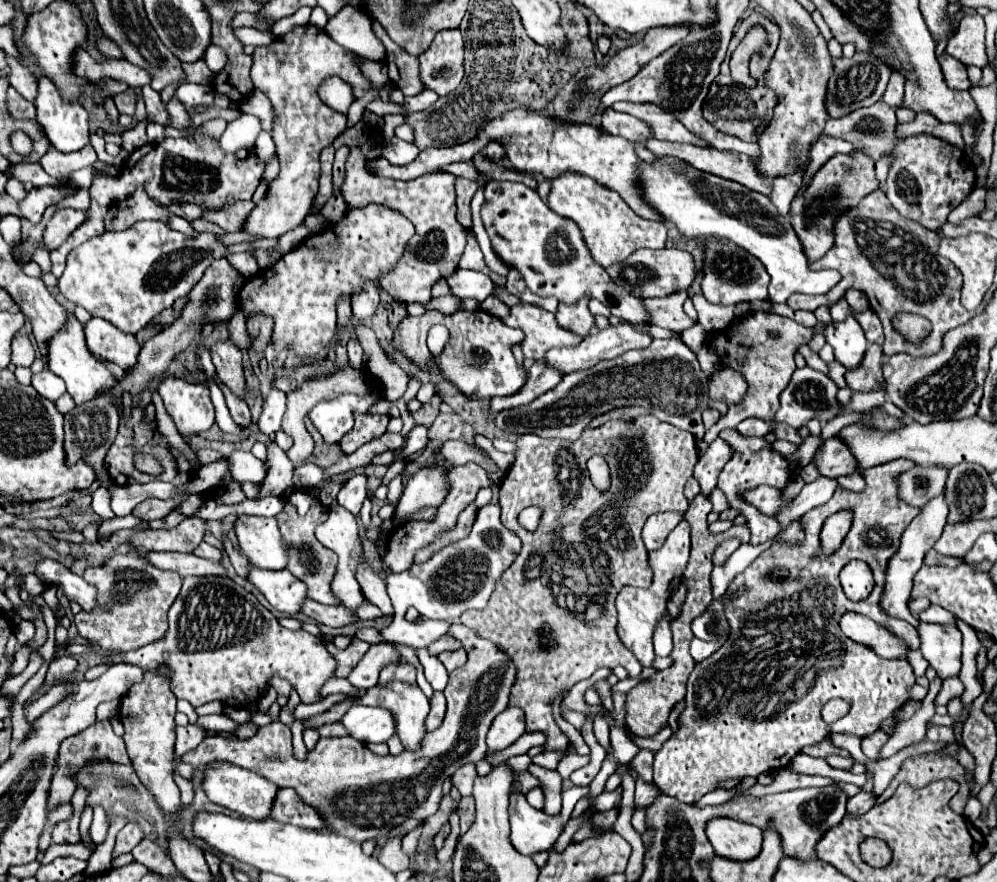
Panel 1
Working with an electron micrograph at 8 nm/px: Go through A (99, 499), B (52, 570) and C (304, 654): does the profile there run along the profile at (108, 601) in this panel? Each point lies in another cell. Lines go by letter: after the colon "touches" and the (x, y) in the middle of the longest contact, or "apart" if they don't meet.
A: apart
B: touches (96, 594)
C: touches (161, 636)

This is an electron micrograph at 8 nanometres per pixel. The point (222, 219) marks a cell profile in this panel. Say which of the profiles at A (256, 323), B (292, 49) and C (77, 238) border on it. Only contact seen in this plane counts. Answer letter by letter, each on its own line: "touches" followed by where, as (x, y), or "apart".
A: apart
B: touches (247, 218)
C: touches (226, 207)

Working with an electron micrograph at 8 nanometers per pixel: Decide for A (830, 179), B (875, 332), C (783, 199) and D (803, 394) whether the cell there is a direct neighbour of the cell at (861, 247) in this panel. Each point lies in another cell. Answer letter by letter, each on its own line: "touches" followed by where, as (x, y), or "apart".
A: touches (836, 221)
B: touches (881, 324)
C: apart
D: apart

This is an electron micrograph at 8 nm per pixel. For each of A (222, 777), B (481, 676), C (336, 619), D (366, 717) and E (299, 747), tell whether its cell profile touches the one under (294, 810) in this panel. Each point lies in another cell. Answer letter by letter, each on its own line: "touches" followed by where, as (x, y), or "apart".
A: touches (273, 802)
B: touches (320, 814)
C: apart
D: apart
E: apart

